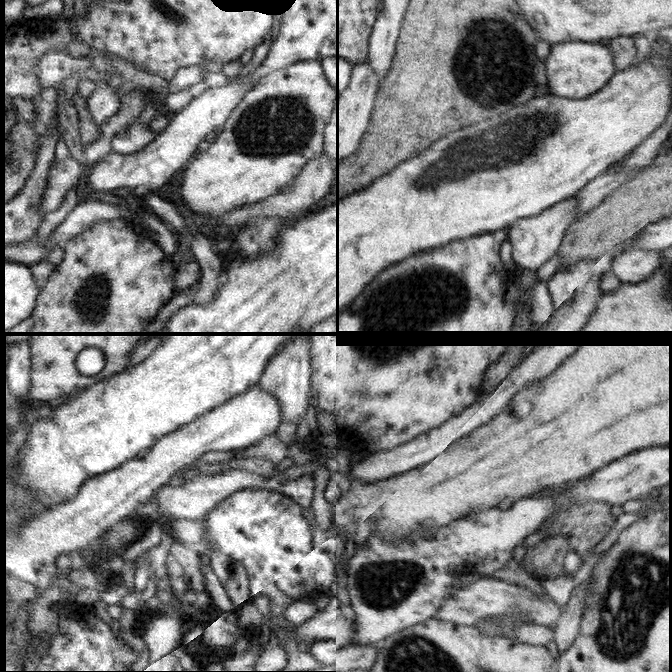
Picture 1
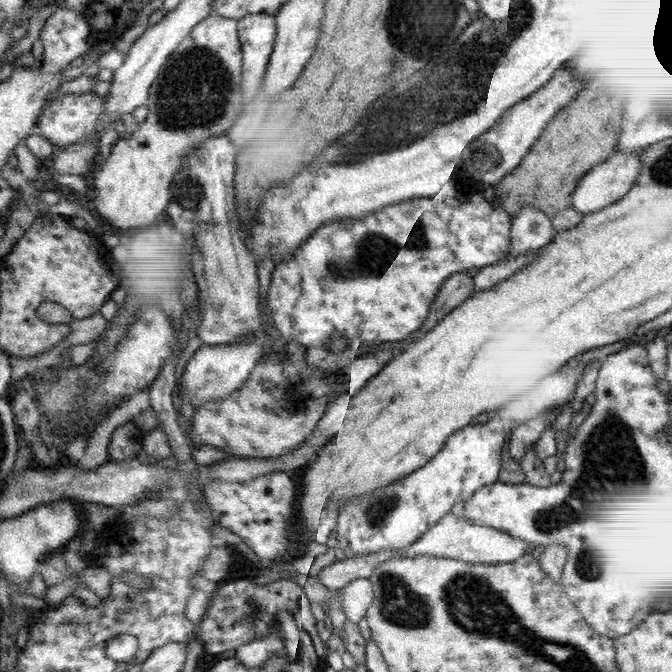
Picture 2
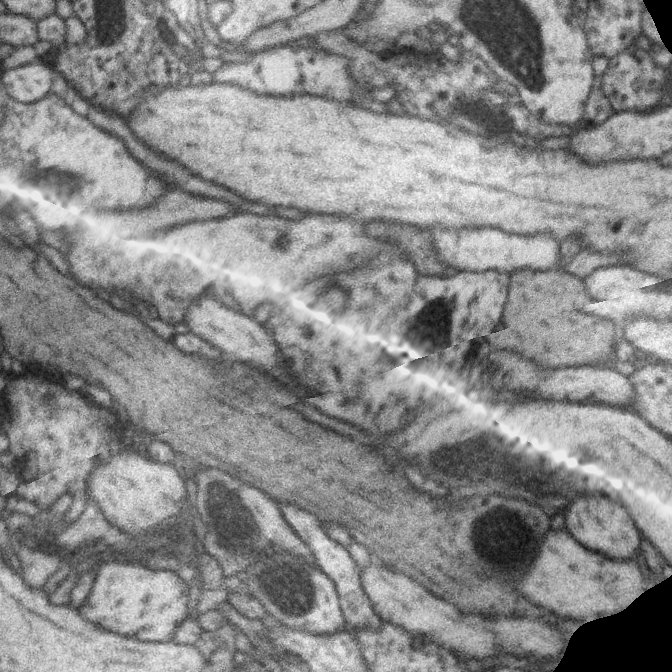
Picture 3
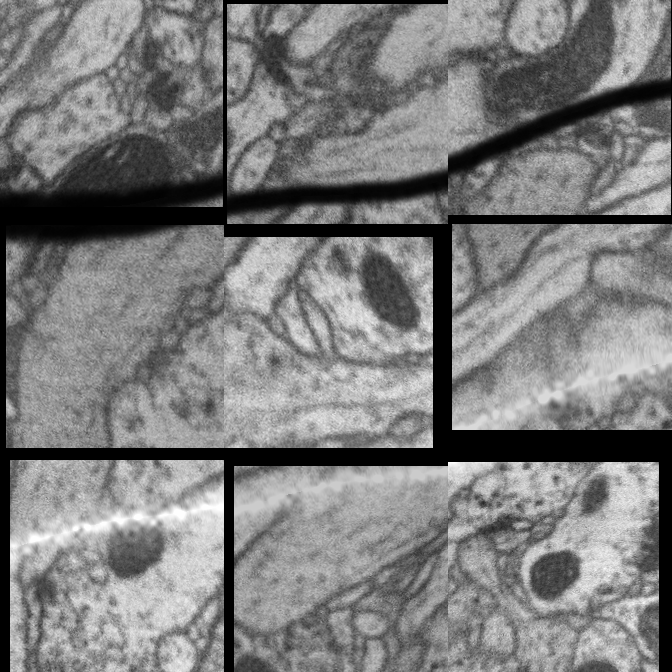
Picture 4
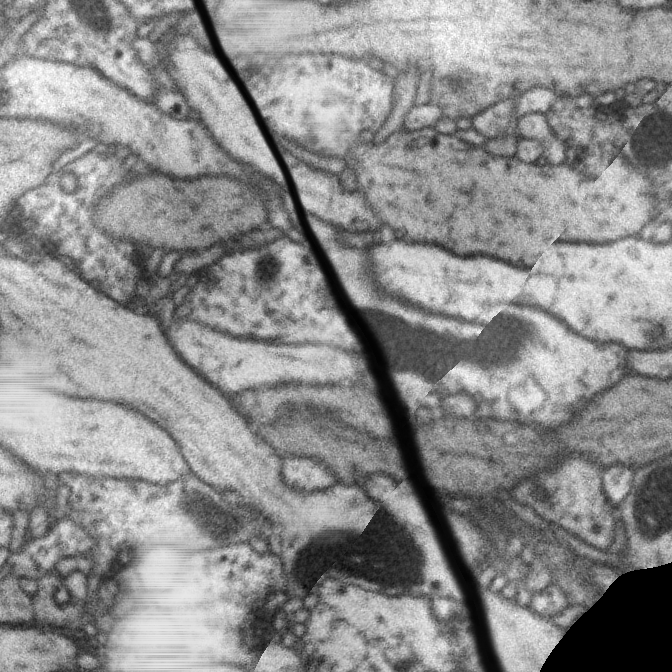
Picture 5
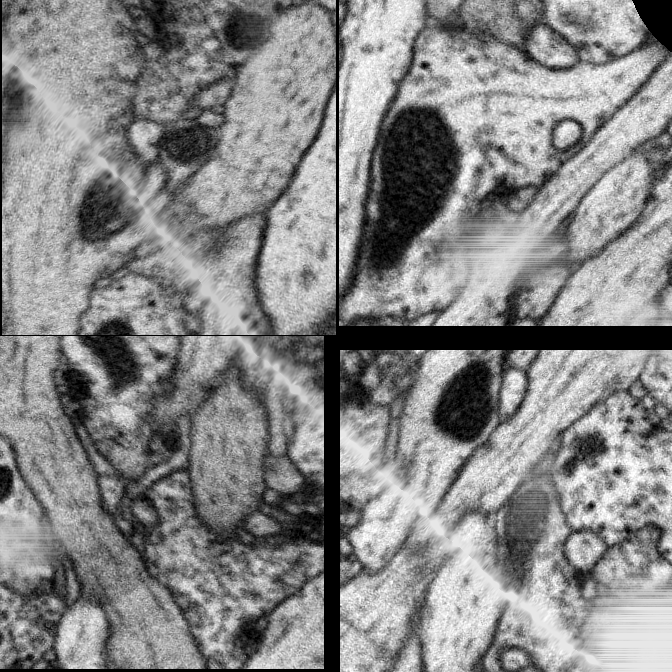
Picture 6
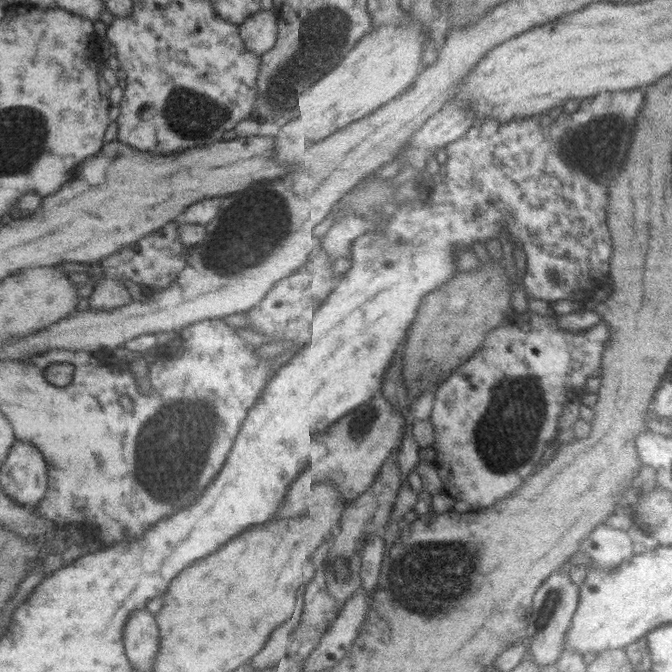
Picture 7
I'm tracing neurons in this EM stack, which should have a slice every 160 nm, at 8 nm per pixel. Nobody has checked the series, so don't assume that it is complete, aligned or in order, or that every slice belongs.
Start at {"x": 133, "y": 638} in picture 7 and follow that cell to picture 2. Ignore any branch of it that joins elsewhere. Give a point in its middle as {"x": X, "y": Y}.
{"x": 166, "y": 664}

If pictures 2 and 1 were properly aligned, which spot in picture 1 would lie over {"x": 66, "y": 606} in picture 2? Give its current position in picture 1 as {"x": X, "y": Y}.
{"x": 85, "y": 595}

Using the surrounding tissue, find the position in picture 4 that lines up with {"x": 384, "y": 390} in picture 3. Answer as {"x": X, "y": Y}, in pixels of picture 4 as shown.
{"x": 374, "y": 218}

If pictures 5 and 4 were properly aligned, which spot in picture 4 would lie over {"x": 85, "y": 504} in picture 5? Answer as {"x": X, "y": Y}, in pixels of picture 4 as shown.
{"x": 333, "y": 25}

